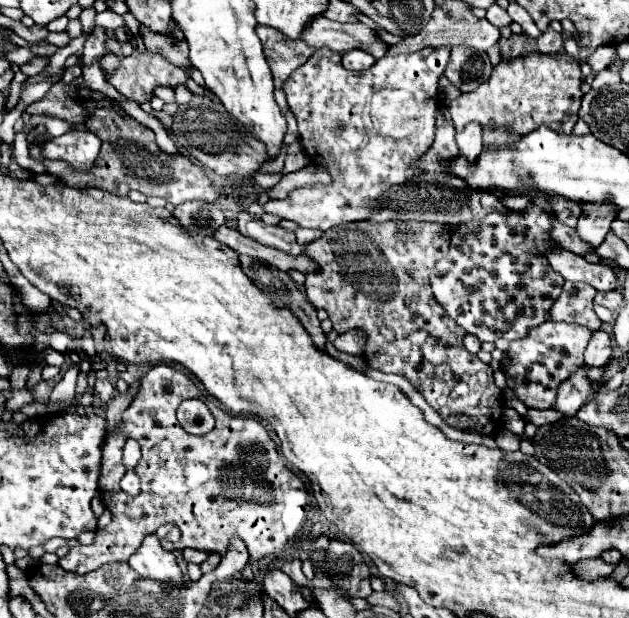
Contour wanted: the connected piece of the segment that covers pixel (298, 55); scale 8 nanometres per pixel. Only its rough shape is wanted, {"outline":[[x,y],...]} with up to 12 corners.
{"outline":[[257,24],[275,88],[315,52],[303,40]]}

